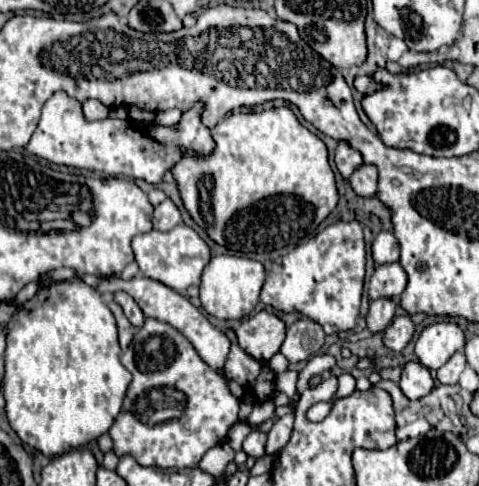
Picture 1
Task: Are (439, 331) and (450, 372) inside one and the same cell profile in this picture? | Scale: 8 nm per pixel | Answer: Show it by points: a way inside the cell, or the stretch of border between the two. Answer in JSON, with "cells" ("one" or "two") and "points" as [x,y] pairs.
{"cells":"two","points":[[433,373],[435,371],[438,371],[438,368],[440,368],[440,366],[443,366],[456,352],[463,351]]}

